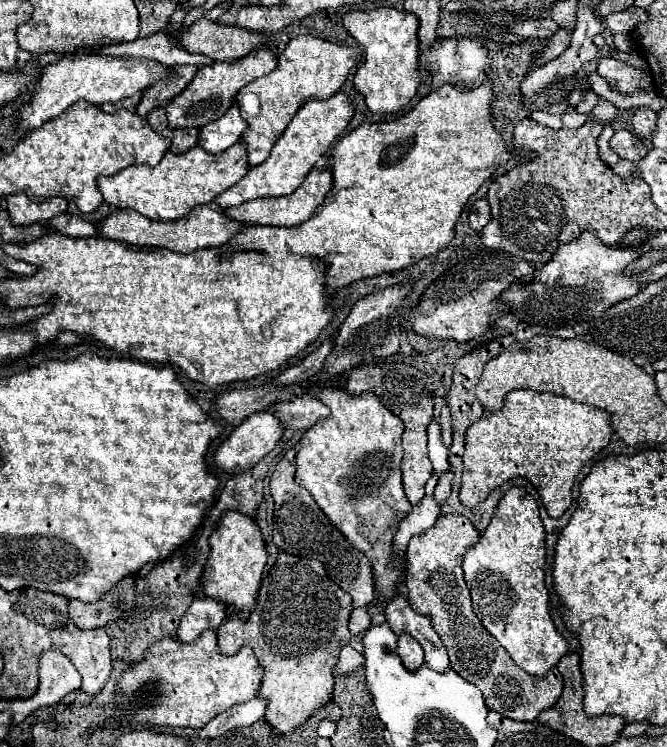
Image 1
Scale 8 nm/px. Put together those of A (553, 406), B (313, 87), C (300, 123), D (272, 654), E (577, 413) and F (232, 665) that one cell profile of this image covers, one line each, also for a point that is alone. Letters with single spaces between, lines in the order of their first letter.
A E
B
C
D
F

